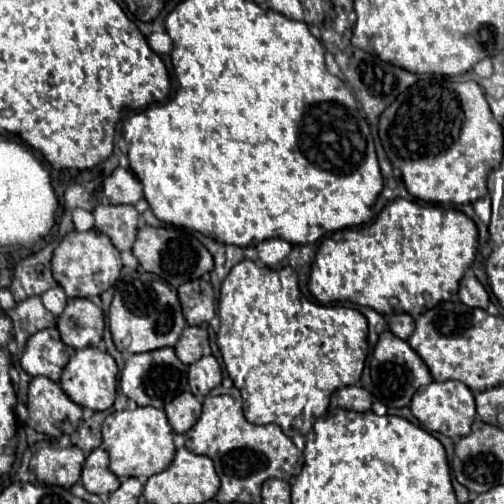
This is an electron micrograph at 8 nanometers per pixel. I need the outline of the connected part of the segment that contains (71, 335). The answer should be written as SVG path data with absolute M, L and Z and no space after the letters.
M73 298L67 302L63 314L57 318L61 338L71 348L97 346L103 338L105 316L99 306L87 298Z

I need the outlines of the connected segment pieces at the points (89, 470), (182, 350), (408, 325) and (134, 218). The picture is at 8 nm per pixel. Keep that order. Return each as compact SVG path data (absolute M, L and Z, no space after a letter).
M103 448L93 450L83 464L83 486L93 494L111 494L119 488L121 480L109 470L109 454Z
M187 326L181 332L179 342L175 344L175 352L183 364L193 364L203 356L205 336L209 336L209 334L203 326Z
M401 312L401 314L393 314L391 318L389 318L389 328L391 328L391 332L393 334L397 334L399 338L403 338L403 340L407 340L409 338L409 334L413 334L413 318L409 316L409 314L405 314L405 312Z
M99 204L93 210L95 216L95 228L103 234L107 234L117 246L117 250L131 250L137 234L139 224L139 212L131 204L113 206L113 204Z

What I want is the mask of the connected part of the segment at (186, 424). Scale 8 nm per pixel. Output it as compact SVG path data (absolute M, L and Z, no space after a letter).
M183 392L173 402L169 402L169 406L165 406L165 414L171 428L177 434L185 434L201 416L201 402L191 392Z

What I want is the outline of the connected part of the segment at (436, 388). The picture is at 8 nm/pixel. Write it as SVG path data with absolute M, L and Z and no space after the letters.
M457 380L431 382L417 390L417 394L411 400L411 412L425 430L441 432L449 438L461 438L471 432L471 424L475 420L475 400L471 390L463 382Z

